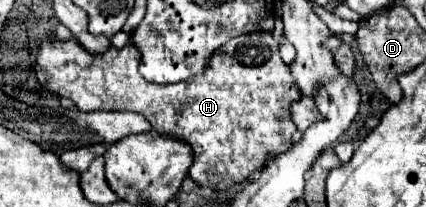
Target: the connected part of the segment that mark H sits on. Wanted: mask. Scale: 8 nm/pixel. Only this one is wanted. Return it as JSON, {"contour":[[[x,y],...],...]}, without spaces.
{"contour":[[[254,31],[230,39],[222,49],[218,49],[218,53],[214,53],[210,69],[202,77],[192,77],[190,81],[176,85],[146,83],[138,71],[138,65],[140,53],[134,49],[134,45],[126,45],[120,51],[110,47],[104,55],[94,57],[72,39],[44,39],[36,61],[36,75],[42,87],[58,97],[72,99],[82,111],[134,111],[150,121],[152,131],[168,133],[190,143],[194,151],[194,163],[188,175],[198,185],[212,187],[216,191],[226,191],[230,185],[246,181],[250,173],[262,169],[268,159],[292,147],[292,133],[296,131],[296,125],[290,119],[290,105],[300,99],[300,89],[292,79],[290,67],[282,61],[278,43],[270,31]]]}

